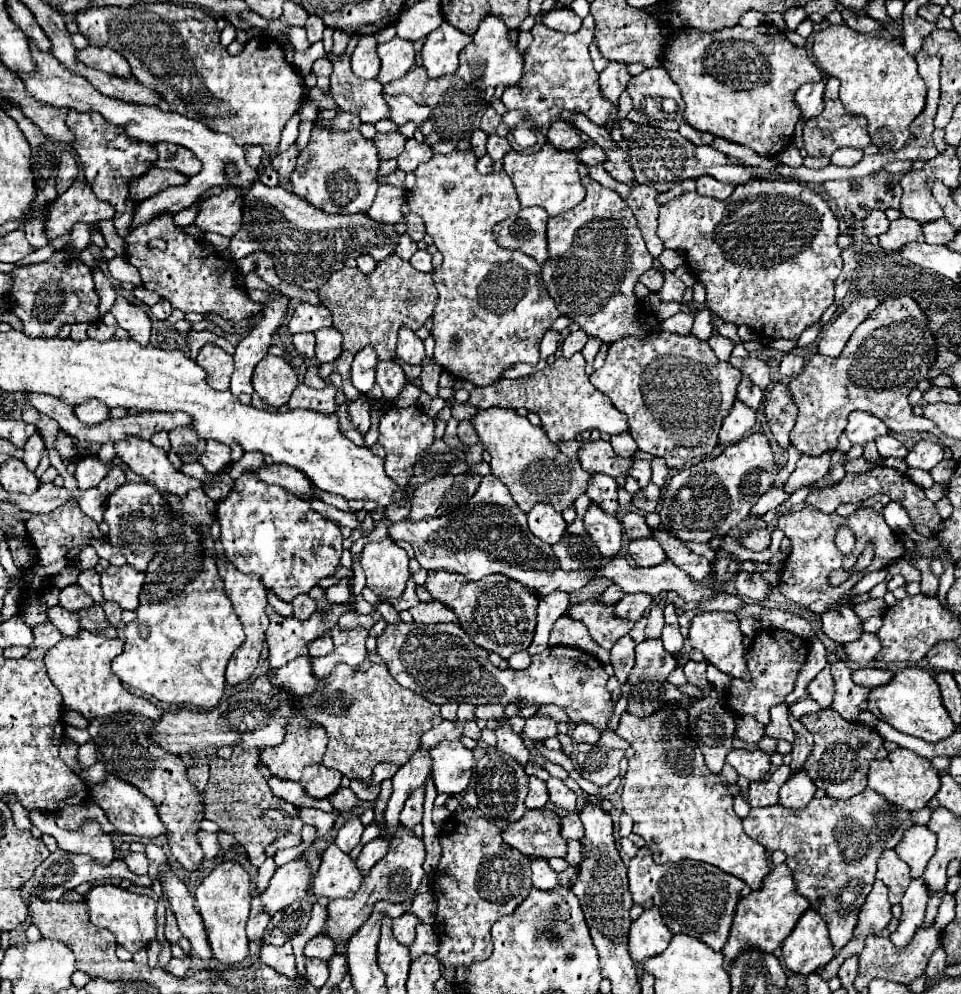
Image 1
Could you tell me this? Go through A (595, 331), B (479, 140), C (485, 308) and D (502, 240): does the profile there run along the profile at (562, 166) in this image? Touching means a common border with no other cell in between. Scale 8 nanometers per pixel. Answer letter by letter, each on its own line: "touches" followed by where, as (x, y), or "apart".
A: touches (577, 204)
B: apart
C: touches (514, 187)
D: touches (538, 206)

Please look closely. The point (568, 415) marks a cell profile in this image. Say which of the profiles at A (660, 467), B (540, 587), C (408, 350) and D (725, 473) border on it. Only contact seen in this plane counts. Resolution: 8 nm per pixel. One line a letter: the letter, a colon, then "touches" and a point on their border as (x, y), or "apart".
A: apart
B: apart
C: apart
D: apart

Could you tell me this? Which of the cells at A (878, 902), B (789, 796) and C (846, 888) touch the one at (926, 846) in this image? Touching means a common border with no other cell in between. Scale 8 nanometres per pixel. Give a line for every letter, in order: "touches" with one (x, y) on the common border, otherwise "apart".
A: apart
B: apart
C: touches (903, 834)

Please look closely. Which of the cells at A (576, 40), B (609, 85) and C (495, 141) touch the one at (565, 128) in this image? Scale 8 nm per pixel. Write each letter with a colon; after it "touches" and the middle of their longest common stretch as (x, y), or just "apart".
A: touches (550, 124)
B: apart
C: apart

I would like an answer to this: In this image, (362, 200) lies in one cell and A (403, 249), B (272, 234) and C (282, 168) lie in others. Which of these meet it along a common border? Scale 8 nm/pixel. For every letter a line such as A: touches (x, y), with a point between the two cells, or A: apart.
A: apart
B: touches (319, 208)
C: touches (293, 168)

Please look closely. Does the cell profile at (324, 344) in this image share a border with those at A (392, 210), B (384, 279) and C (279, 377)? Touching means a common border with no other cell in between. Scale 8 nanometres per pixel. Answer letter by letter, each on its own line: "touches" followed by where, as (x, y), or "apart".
A: apart
B: touches (340, 334)
C: apart

